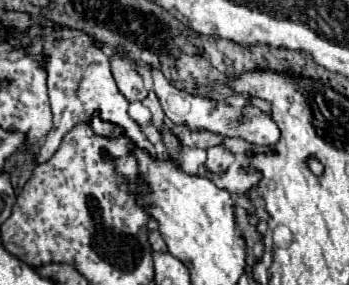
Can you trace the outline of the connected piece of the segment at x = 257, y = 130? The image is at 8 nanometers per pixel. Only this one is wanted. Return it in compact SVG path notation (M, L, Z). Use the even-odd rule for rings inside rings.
M151 70L153 74L153 90L159 96L159 102L163 106L165 116L173 122L173 124L181 124L189 130L207 130L213 134L221 134L221 136L229 136L229 138L241 138L245 142L251 144L259 144L259 146L275 146L279 142L279 126L273 122L271 114L259 110L255 104L243 104L243 106L233 106L225 100L211 100L199 94L189 94L185 90L177 90L175 86L171 86L165 76L159 70Z

